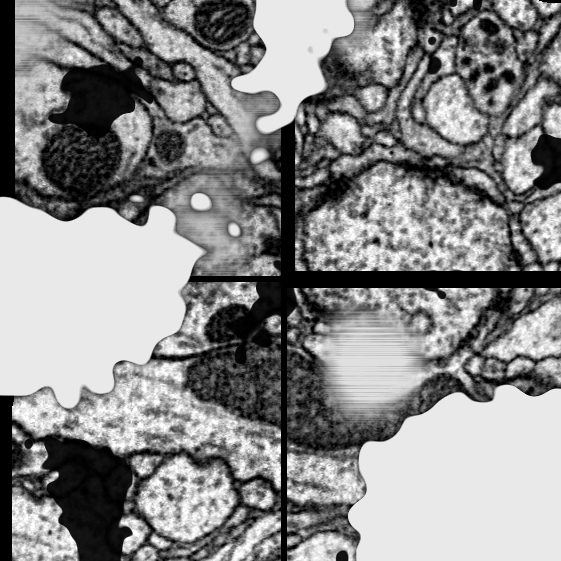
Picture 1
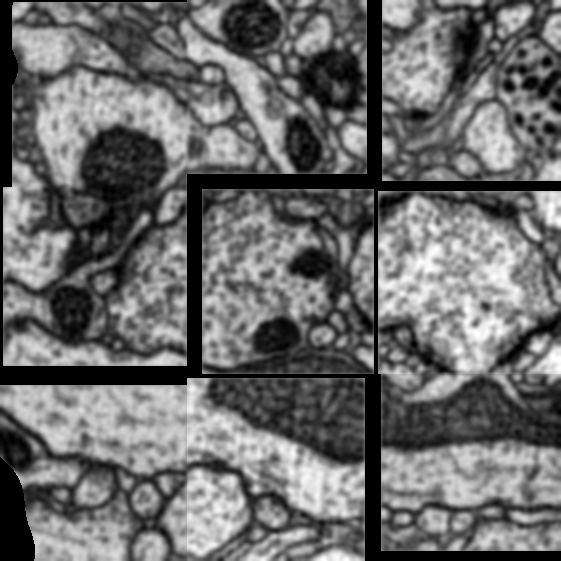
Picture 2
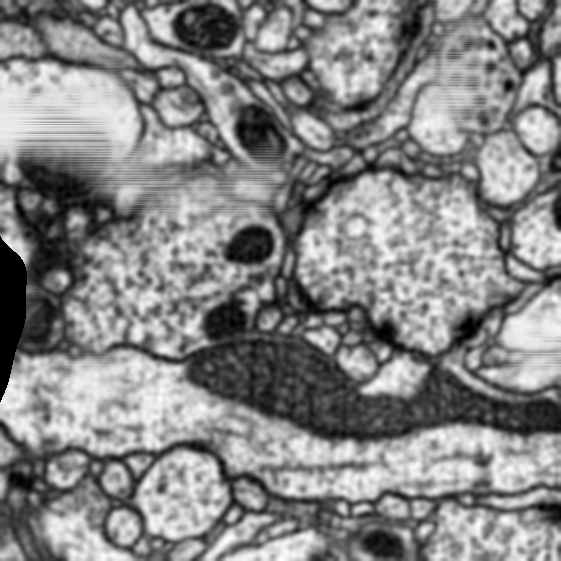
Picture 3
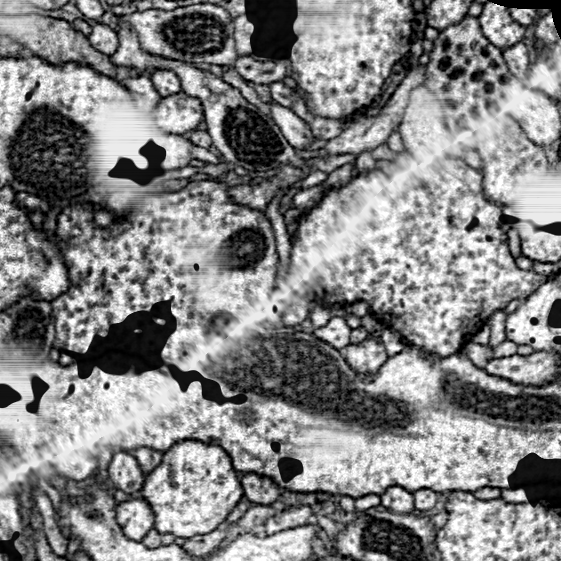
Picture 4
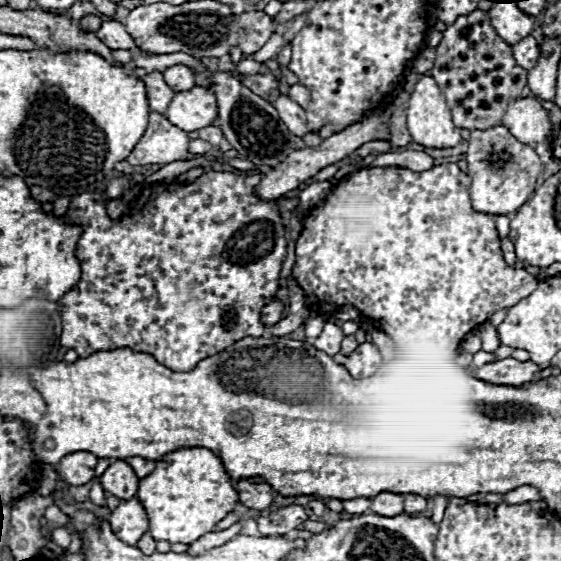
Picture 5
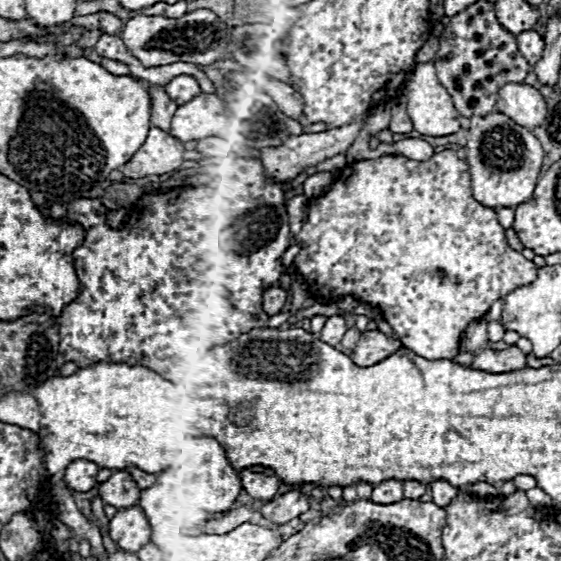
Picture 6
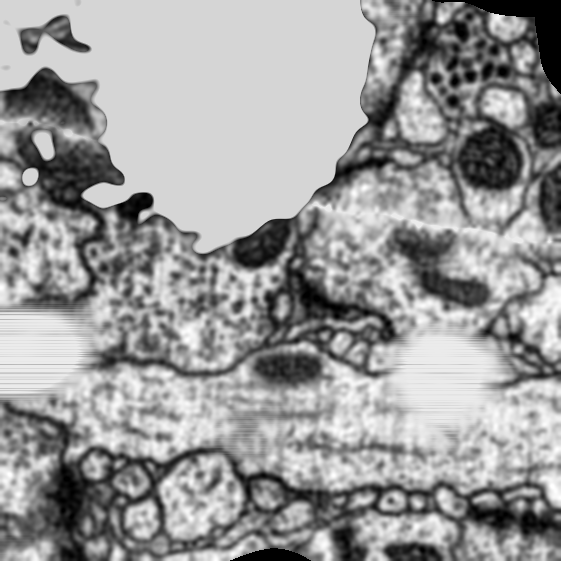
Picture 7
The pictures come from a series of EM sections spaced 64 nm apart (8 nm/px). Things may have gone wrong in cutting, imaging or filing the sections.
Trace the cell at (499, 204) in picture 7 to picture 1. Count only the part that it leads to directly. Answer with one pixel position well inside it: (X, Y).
(526, 161)

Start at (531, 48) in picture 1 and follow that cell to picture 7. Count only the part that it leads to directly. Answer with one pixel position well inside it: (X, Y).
(524, 54)

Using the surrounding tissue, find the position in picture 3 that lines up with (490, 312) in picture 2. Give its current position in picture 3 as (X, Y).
(445, 287)

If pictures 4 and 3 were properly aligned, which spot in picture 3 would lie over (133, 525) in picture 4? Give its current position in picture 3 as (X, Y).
(125, 530)

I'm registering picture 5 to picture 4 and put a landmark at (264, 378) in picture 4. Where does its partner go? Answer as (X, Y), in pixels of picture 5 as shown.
(256, 384)

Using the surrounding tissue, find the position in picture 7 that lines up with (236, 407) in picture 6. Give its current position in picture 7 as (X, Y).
(243, 418)

